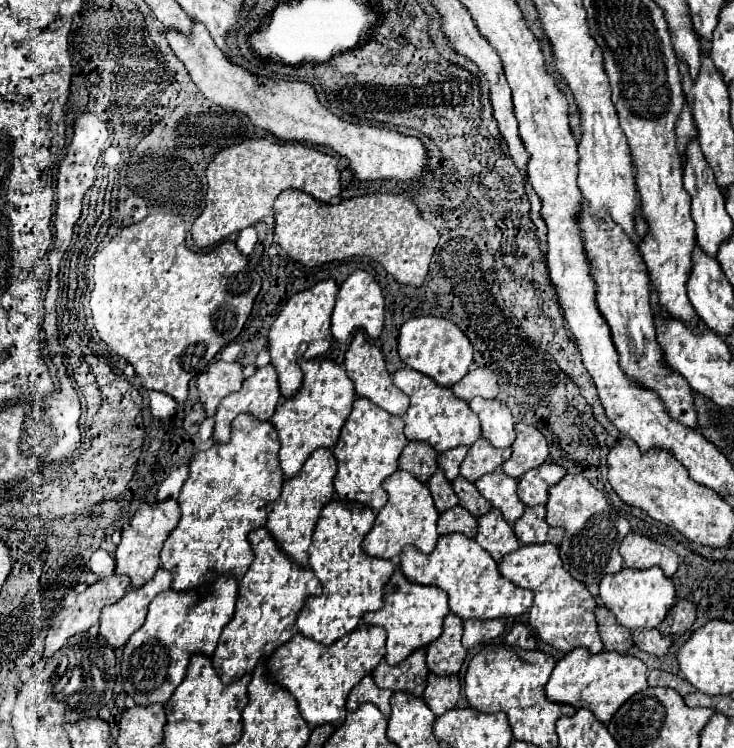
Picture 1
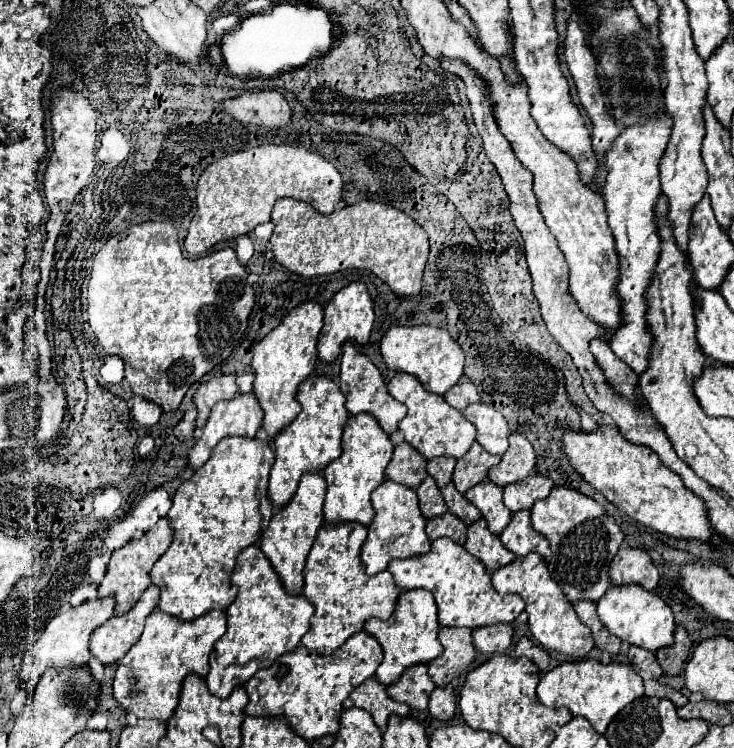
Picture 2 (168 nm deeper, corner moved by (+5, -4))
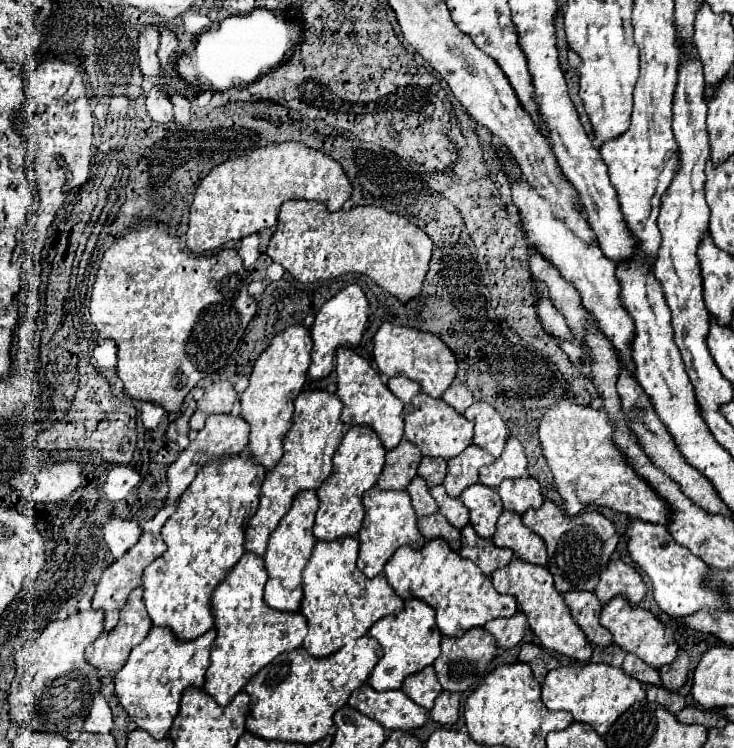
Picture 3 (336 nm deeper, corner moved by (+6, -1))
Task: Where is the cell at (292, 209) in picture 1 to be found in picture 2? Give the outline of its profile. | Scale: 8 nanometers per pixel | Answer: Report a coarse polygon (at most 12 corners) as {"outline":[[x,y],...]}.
{"outline":[[279,199],[273,257],[295,275],[367,269],[421,291],[427,233],[391,205],[323,215]]}

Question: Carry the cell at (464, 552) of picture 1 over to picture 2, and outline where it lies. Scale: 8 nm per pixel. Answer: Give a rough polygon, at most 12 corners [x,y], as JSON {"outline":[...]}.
{"outline":[[435,539],[393,559],[401,591],[433,593],[443,627],[511,623],[519,595],[499,595],[485,565]]}

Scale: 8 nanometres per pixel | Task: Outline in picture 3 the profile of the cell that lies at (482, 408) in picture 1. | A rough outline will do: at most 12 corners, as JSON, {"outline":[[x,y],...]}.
{"outline":[[474,402],[474,444],[494,458],[504,450],[508,428],[488,402]]}

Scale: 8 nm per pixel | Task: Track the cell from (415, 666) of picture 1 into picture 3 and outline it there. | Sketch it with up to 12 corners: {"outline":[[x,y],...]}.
{"outline":[[432,666],[408,676],[402,692],[432,710],[442,686]]}

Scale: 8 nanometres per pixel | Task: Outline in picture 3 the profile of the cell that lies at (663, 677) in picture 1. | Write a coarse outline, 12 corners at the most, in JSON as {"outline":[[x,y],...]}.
{"outline":[[646,686],[646,698],[672,714],[686,706],[680,694],[664,686]]}

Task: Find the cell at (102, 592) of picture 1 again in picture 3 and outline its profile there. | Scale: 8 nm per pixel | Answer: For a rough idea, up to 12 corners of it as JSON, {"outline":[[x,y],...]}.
{"outline":[[104,612],[50,622],[16,652],[10,718],[82,730],[100,688],[84,650]]}

